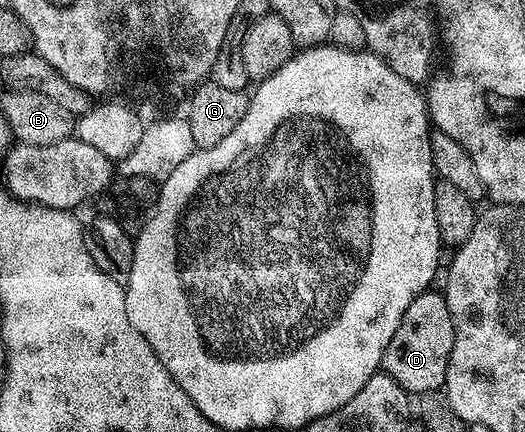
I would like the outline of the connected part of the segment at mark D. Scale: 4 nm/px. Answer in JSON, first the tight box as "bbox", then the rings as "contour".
{"bbox":[381,293,454,396],"contour":[[[434,293],[416,296],[416,300],[408,304],[408,312],[404,312],[404,320],[400,320],[396,336],[388,340],[388,348],[382,357],[381,369],[411,396],[442,390],[446,384],[448,360],[452,356],[454,343],[454,325],[445,297],[441,293]]]}

